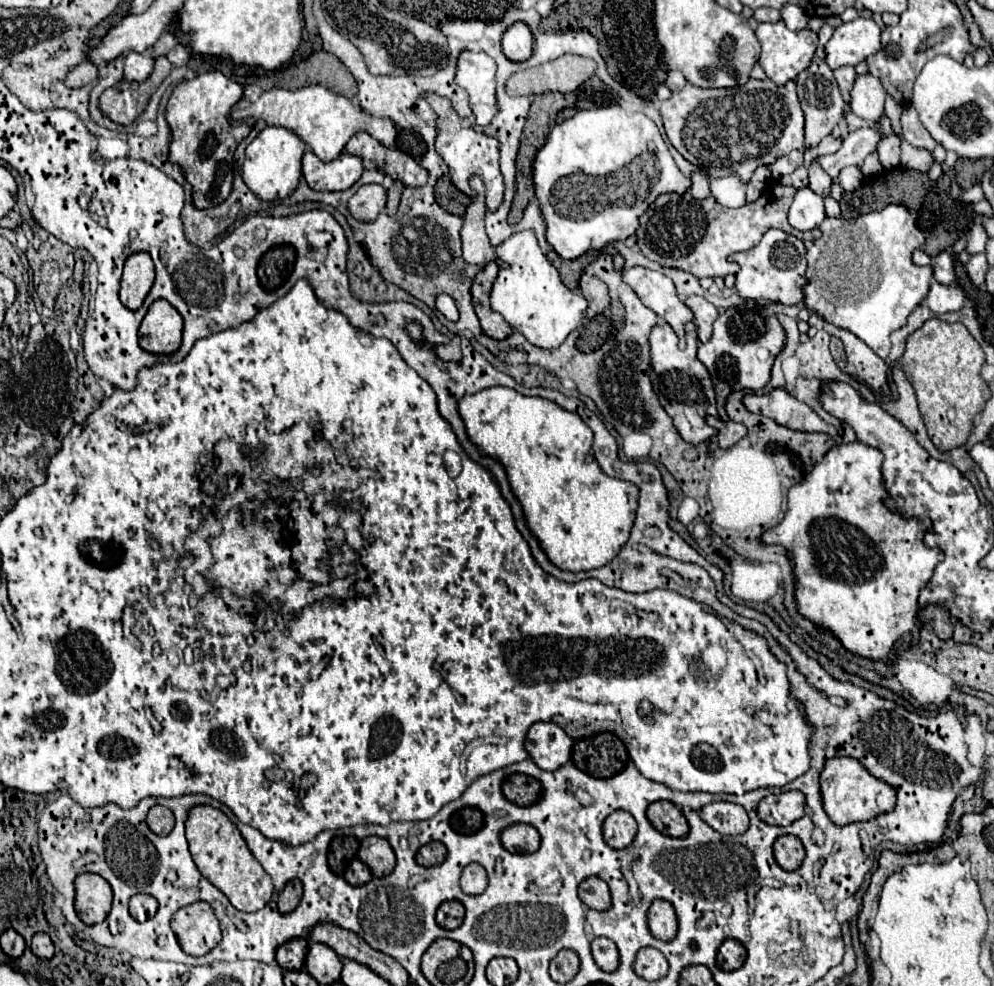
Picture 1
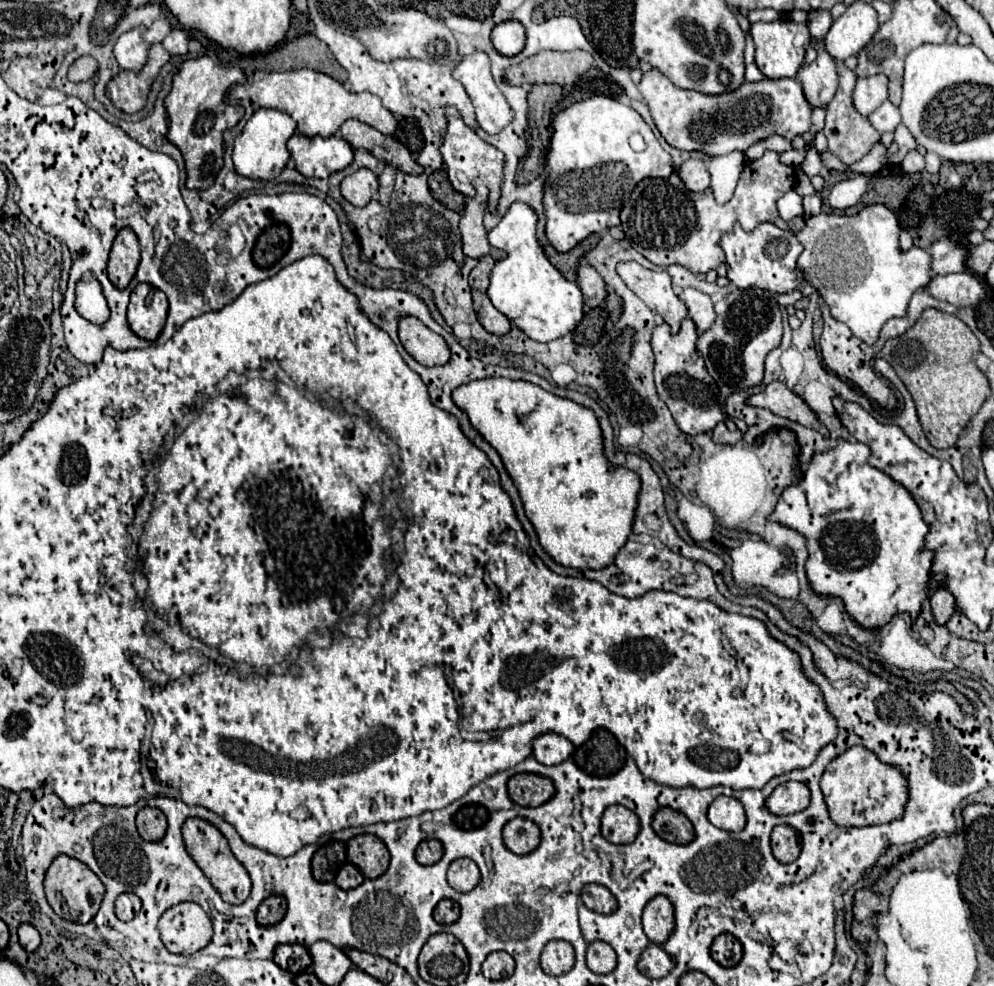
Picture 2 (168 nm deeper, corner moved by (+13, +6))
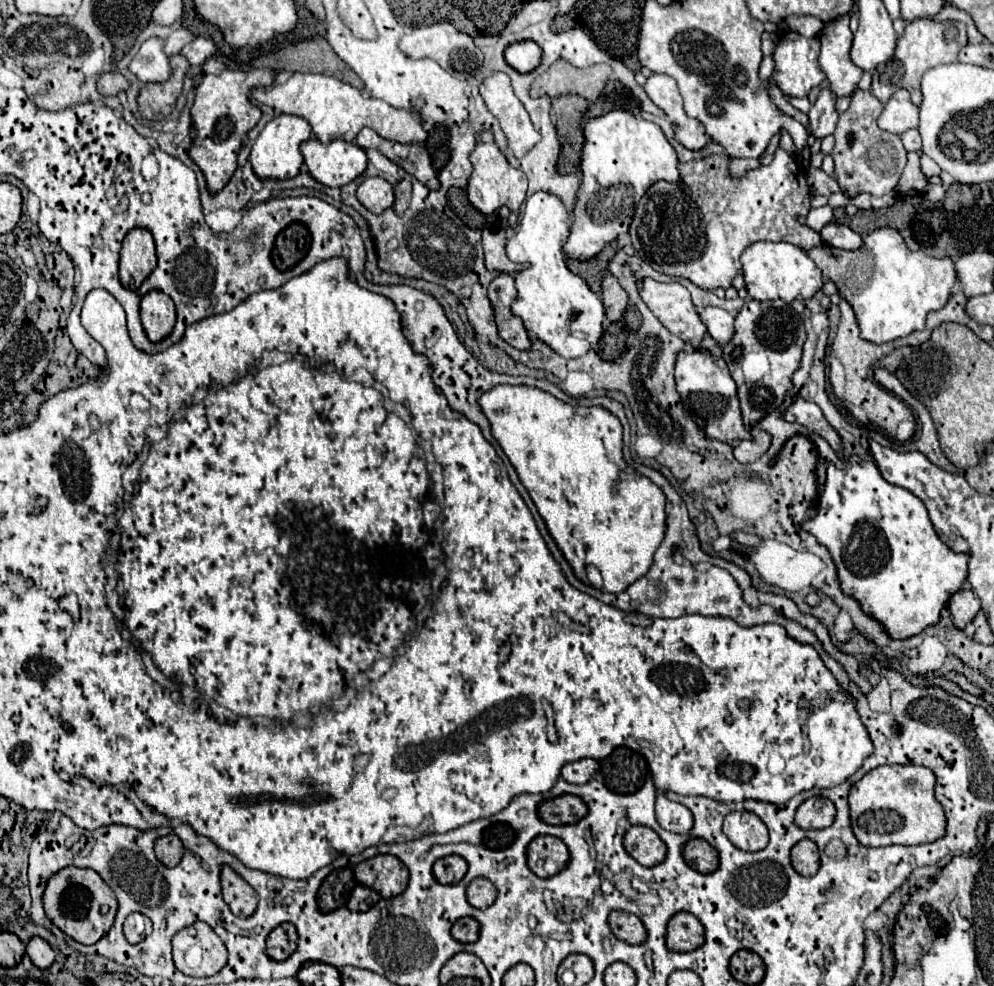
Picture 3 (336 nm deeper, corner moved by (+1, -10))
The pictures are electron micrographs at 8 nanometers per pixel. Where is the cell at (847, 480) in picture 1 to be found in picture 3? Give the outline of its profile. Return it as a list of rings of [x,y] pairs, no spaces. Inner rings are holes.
[[[856,458],[856,462],[844,470],[830,464],[818,514],[802,522],[800,528],[814,534],[832,554],[842,592],[856,598],[864,614],[878,620],[892,638],[910,638],[920,634],[926,626],[936,626],[940,610],[948,604],[952,592],[958,592],[966,580],[968,554],[952,552],[934,532],[922,500],[906,488],[886,482],[872,460]]]

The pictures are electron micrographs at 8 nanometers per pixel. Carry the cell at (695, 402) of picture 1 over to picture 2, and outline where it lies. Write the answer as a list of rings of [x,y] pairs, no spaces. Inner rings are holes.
[[[690,318],[682,322],[682,328],[678,334],[672,334],[668,324],[656,326],[656,330],[652,334],[652,350],[656,354],[654,378],[656,378],[658,394],[668,404],[680,430],[686,434],[692,434],[692,436],[702,434],[702,432],[712,432],[718,422],[732,424],[732,420],[726,418],[720,410],[716,384],[714,384],[712,376],[708,374],[704,360],[700,356],[692,358],[692,354],[696,350],[696,340],[698,340],[696,326]]]

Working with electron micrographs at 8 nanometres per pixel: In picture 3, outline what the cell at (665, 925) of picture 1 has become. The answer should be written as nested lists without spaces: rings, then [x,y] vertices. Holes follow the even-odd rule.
[[[678,912],[670,918],[666,928],[666,944],[672,952],[692,952],[704,942],[704,930],[696,916]]]

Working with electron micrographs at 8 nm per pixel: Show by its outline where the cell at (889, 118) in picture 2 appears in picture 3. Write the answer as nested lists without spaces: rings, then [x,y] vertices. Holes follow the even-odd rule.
[[[916,128],[900,134],[900,138],[902,138],[902,144],[904,144],[904,148],[906,148],[908,152],[910,152],[910,150],[920,150],[920,146],[922,146],[922,140],[920,140],[920,134],[918,134]]]

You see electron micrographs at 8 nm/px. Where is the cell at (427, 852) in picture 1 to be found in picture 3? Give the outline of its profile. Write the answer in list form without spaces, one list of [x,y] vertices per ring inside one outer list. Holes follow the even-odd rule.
[[[444,856],[434,862],[434,876],[440,884],[458,884],[466,874],[466,862],[460,856]]]

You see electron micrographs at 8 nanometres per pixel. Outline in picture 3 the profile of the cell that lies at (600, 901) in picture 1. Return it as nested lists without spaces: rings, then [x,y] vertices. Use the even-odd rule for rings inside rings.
[[[612,910],[608,916],[608,924],[612,928],[612,934],[628,944],[640,944],[646,938],[646,928],[640,922],[638,916],[630,914],[630,912],[620,912],[620,910]]]

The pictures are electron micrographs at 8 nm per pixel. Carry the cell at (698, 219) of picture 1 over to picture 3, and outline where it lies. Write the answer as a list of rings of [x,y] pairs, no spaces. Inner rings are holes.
[[[778,148],[772,164],[750,170],[742,178],[732,178],[726,164],[726,156],[680,164],[680,180],[694,180],[696,186],[704,184],[704,190],[668,182],[656,182],[646,190],[634,212],[630,238],[636,254],[654,270],[688,278],[704,290],[726,290],[738,274],[740,254],[752,242],[784,240],[802,250],[822,244],[816,230],[798,222],[800,214],[810,212],[810,188],[792,154]]]

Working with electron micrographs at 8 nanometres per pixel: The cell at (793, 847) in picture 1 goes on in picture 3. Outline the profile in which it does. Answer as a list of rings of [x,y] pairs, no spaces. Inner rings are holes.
[[[800,840],[792,848],[792,866],[800,876],[814,876],[820,868],[818,846],[812,840]]]

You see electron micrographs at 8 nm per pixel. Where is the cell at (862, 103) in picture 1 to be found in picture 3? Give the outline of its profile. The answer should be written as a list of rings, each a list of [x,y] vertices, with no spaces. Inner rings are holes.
[[[896,90],[890,96],[878,118],[878,126],[892,134],[902,134],[918,126],[918,106],[910,102],[906,90]]]

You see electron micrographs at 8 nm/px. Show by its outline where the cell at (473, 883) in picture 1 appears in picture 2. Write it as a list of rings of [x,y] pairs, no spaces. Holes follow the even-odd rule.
[[[458,858],[448,868],[448,884],[458,892],[470,892],[480,882],[480,870],[470,858]]]

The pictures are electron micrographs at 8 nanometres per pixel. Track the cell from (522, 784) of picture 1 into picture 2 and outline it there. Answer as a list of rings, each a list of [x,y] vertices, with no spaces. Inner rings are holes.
[[[518,774],[510,778],[508,792],[510,792],[510,798],[520,806],[542,806],[556,794],[556,788],[544,776]]]

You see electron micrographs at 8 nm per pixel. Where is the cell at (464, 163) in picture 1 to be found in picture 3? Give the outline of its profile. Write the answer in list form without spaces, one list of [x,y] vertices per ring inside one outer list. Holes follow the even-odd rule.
[[[480,132],[476,134],[476,148],[470,154],[470,162],[474,166],[470,178],[468,178],[468,200],[470,204],[480,210],[482,214],[492,214],[494,210],[498,210],[500,206],[506,206],[512,212],[510,218],[510,226],[516,226],[518,220],[518,208],[524,202],[526,196],[526,180],[524,180],[524,172],[512,168],[504,154],[498,150],[498,146],[494,144],[492,132]]]

